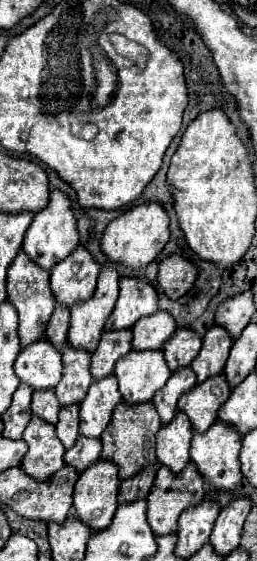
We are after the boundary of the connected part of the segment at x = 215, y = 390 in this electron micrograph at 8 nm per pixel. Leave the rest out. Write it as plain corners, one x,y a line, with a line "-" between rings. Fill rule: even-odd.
214,376
198,386
194,386
186,396
180,396
178,400
178,412
186,414
192,422
194,432
206,432
218,418
218,410
230,396
230,386
226,384
226,378

